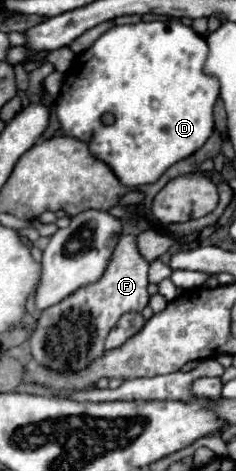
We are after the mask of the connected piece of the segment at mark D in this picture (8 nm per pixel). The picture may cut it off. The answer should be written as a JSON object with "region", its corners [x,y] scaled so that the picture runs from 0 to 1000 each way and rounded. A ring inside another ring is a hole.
{"region":[[[763,40],[466,57],[381,104],[322,117],[305,142],[280,151],[263,193],[229,219],[271,287],[373,304],[398,333],[458,346],[525,393],[585,397],[653,389],[720,350],[831,325],[907,282],[898,231],[932,202],[932,176],[907,159],[864,155],[873,121],[873,83],[814,57],[788,57]],[[441,240],[492,248],[483,265],[424,261]]]}

